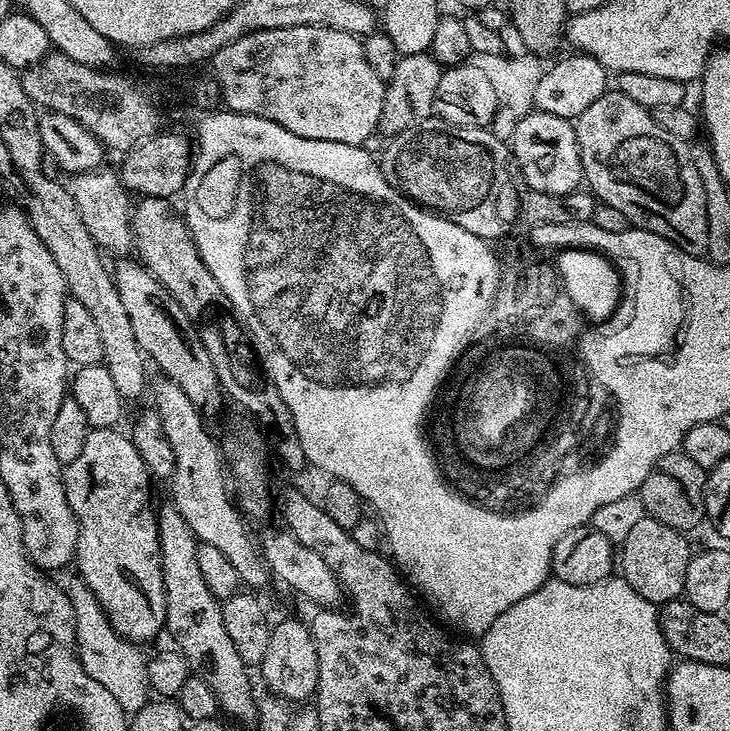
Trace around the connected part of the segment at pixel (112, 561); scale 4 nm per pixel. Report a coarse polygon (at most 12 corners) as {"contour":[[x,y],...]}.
{"contour":[[113,427],[63,465],[75,571],[113,630],[166,628],[153,481]]}

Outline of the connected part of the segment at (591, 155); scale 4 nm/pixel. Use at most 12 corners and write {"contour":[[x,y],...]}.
{"contour":[[626,94],[576,117],[584,179],[629,225],[708,251],[690,147]]}

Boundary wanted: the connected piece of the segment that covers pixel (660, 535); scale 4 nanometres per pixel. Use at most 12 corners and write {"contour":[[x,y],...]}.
{"contour":[[647,514],[618,548],[622,578],[662,605],[683,597],[689,537]]}

